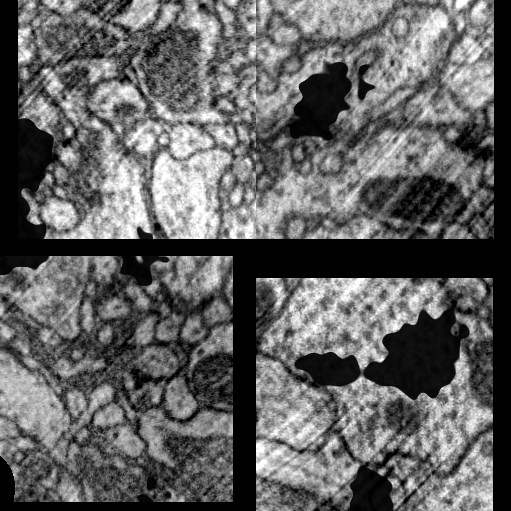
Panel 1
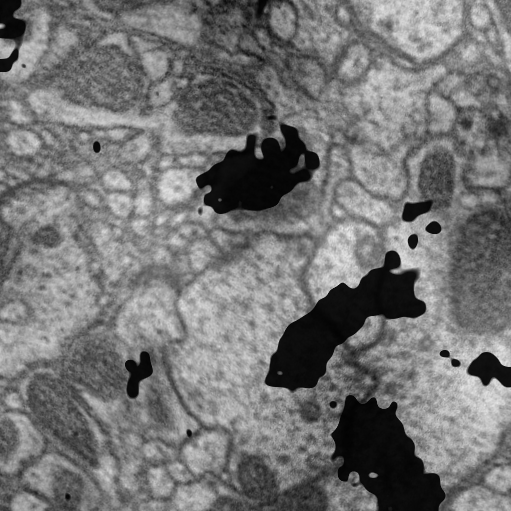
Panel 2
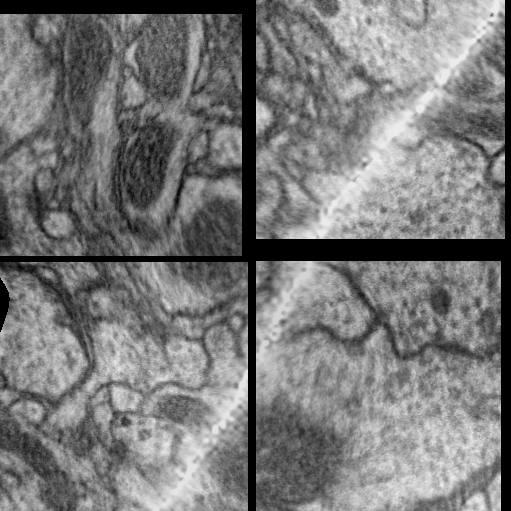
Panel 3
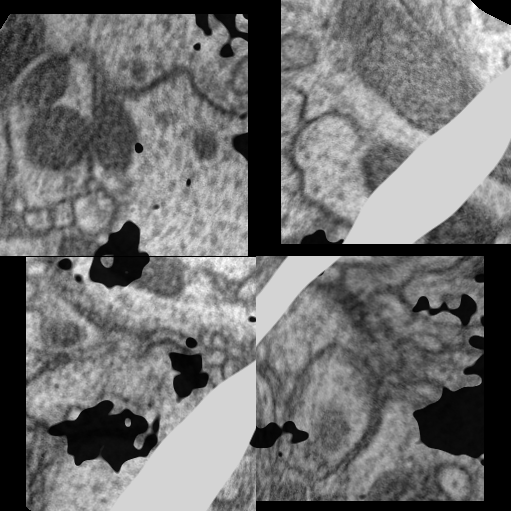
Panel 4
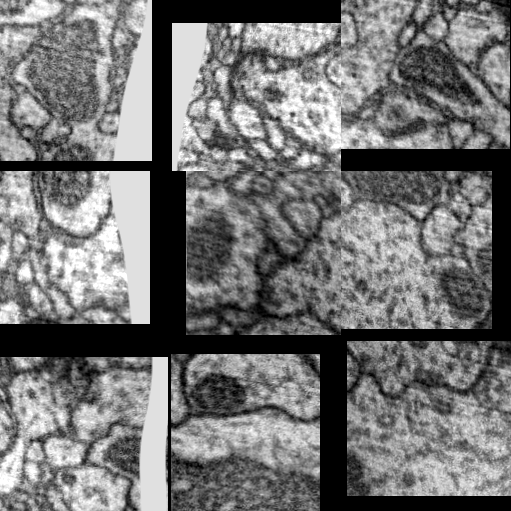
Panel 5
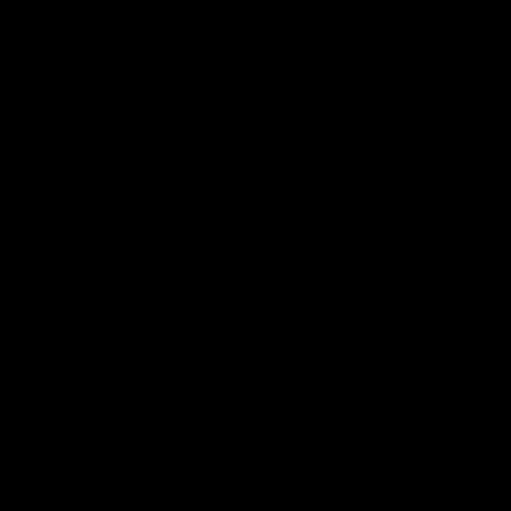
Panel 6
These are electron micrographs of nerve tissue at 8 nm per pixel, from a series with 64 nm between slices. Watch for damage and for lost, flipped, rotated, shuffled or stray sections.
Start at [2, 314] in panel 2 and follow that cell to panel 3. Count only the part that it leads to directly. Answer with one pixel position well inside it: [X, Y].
[410, 6]

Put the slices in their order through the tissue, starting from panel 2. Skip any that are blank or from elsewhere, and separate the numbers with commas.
2, 3, 5, 4, 1

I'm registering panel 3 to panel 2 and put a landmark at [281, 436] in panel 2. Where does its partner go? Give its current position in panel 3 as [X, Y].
[470, 270]

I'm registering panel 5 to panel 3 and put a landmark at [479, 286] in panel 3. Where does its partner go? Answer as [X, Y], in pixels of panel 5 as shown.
[426, 323]

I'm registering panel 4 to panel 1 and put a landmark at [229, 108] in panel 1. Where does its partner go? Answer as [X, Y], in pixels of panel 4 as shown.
[274, 477]

